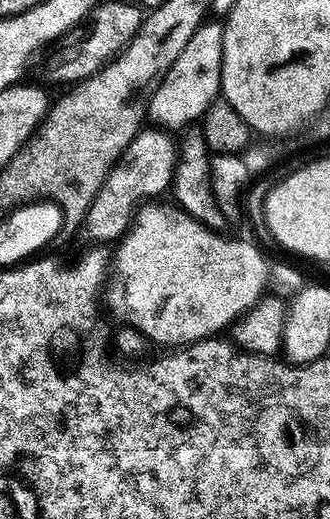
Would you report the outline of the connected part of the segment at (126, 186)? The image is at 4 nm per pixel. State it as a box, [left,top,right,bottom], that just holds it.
[84,129,176,243]

